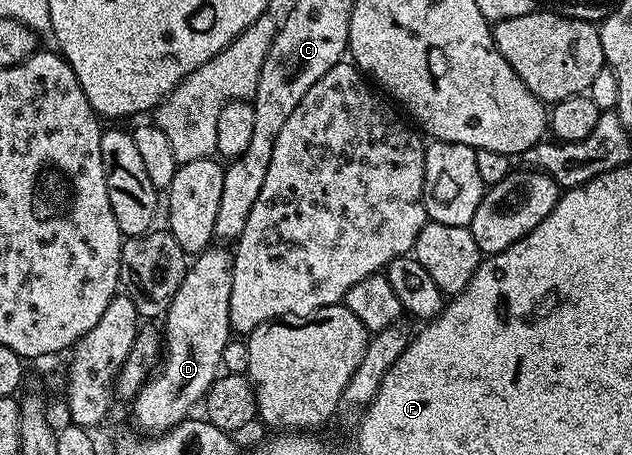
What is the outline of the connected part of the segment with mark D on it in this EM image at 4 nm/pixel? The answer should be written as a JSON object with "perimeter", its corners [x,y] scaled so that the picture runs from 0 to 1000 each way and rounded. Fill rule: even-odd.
{"perimeter":[[[332,543],[310,558],[297,576],[290,622],[283,622],[283,640],[277,640],[277,657],[271,657],[267,679],[258,690],[258,774],[252,809],[237,826],[215,873],[209,875],[210,925],[215,941],[229,956],[261,952],[285,934],[301,914],[305,897],[316,892],[324,877],[324,862],[334,842],[351,818],[350,791],[353,763],[366,747],[362,719],[362,677],[366,675],[366,613],[369,611],[369,558],[359,545]]]}

